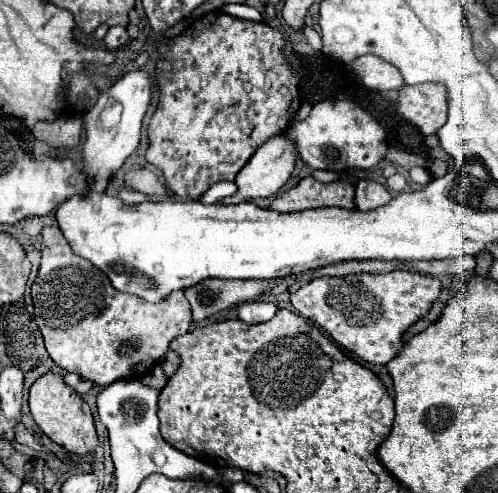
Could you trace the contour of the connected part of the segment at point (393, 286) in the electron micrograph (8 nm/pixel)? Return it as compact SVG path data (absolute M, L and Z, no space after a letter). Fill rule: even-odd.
M393 271L391 275L347 275L343 279L313 279L291 295L293 307L323 327L337 345L369 363L387 363L403 347L401 335L423 317L439 297L437 277L415 271Z

